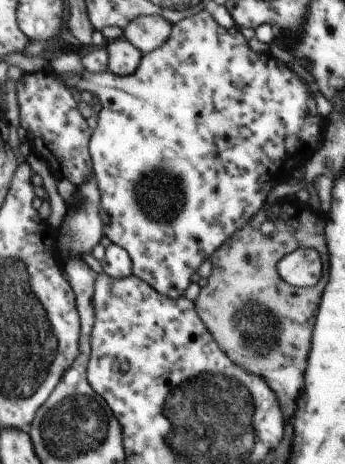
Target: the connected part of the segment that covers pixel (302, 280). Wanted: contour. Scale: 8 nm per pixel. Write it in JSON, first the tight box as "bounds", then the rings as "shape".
{"bounds":[278,249,320,287],"shape":[[[296,249],[278,263],[280,277],[292,287],[312,287],[320,279],[320,257],[314,249]]]}

